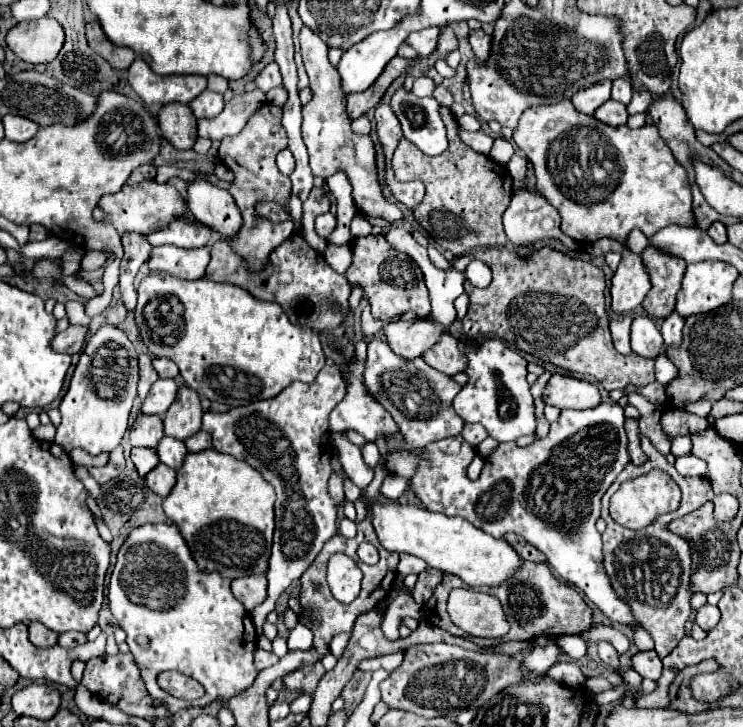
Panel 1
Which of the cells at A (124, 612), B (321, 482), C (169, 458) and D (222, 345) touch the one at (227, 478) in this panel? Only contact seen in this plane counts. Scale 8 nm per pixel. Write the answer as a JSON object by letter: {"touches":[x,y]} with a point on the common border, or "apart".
{"A":{"touches":[208,573]},"B":{"touches":[273,512]},"C":{"touches":[182,462]},"D":"apart"}

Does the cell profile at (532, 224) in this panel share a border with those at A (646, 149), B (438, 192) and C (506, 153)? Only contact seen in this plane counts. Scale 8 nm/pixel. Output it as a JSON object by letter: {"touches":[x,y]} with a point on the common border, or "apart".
{"A":{"touches":[559,216]},"B":{"touches":[503,213]},"C":"apart"}

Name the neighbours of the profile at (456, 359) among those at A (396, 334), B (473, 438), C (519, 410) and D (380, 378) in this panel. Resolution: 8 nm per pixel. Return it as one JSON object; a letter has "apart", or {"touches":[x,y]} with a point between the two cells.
{"A":{"touches":[433,345]},"B":"apart","C":{"touches":[463,355]},"D":{"touches":[435,368]}}

